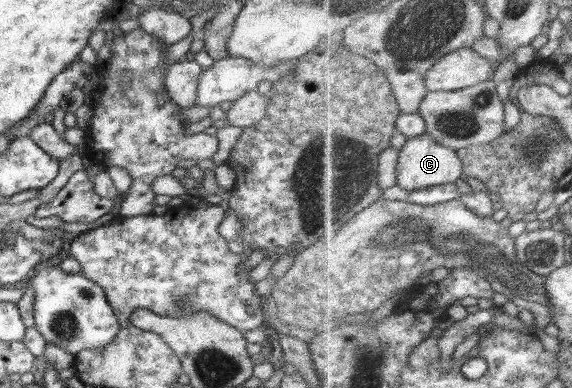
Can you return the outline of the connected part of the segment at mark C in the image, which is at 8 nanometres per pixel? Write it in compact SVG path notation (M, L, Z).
M426 132L408 139L401 149L398 172L398 185L409 192L414 192L424 187L458 182L464 176L465 164L459 151L440 143L438 139Z

